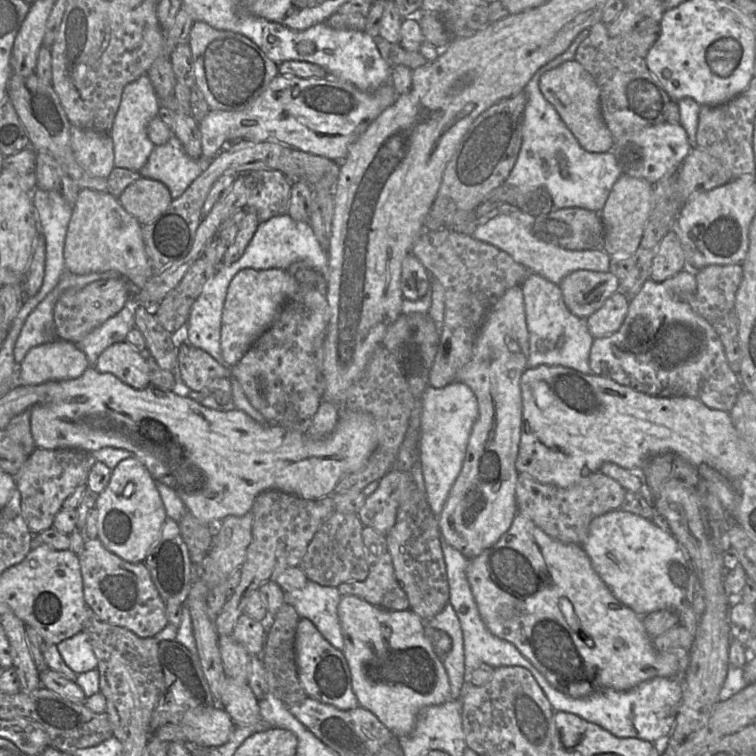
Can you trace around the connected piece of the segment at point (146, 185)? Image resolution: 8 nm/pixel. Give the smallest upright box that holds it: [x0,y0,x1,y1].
[117,178,173,225]

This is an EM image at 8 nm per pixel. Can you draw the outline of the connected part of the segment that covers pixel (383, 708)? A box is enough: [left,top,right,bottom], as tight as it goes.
[338,595,451,739]

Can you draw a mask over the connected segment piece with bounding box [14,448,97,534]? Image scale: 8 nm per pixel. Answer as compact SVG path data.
M36 448L23 463L14 479L16 490L20 493L23 518L33 534L52 528L54 518L62 510L64 501L86 482L91 468L97 462L92 453Z

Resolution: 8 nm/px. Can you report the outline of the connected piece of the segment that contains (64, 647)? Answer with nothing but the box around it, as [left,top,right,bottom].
[56,631,97,674]

